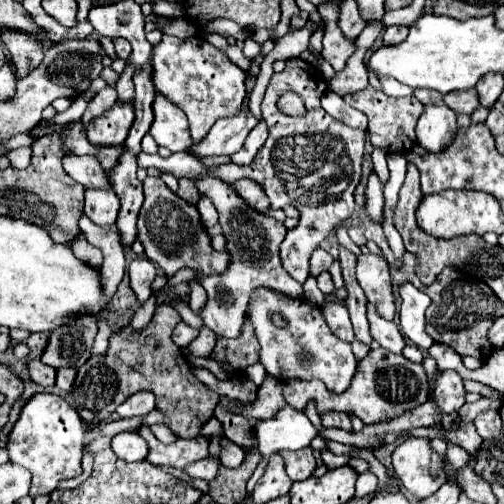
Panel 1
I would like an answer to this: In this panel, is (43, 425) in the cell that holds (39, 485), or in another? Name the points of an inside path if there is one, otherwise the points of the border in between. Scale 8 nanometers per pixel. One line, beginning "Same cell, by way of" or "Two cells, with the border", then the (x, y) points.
Same cell, by way of (38, 456)

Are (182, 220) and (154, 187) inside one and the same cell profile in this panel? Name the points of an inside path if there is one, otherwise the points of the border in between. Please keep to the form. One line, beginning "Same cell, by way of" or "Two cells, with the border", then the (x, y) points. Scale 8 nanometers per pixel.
Same cell, by way of (175, 201)

